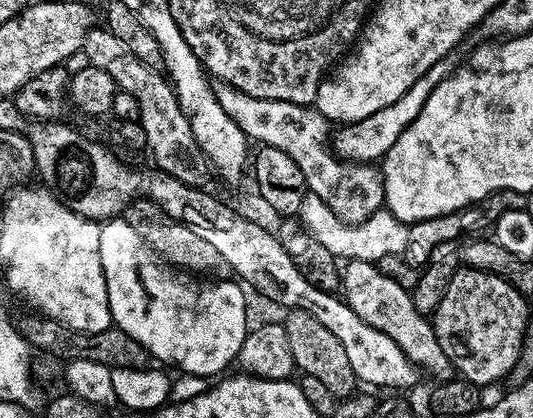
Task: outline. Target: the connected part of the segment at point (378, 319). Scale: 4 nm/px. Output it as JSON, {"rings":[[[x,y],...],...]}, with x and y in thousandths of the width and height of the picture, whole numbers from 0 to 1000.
{"rings":[[[653,622],[640,651],[640,706],[651,727],[692,780],[730,799],[737,818],[754,840],[756,849],[779,873],[780,880],[801,890],[809,900],[818,900],[818,911],[829,914],[844,909],[850,900],[850,883],[835,837],[816,806],[816,789],[811,768],[803,758],[792,756],[779,739],[771,720],[771,701],[762,689],[745,684],[732,665],[722,665],[709,639],[692,622]]]}

